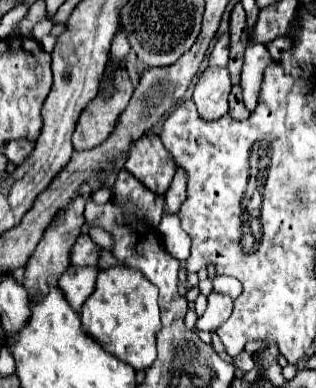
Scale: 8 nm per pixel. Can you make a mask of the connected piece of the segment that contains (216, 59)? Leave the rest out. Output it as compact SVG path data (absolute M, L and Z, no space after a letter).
M221 35L209 55L209 67L225 67L229 61L229 35Z

